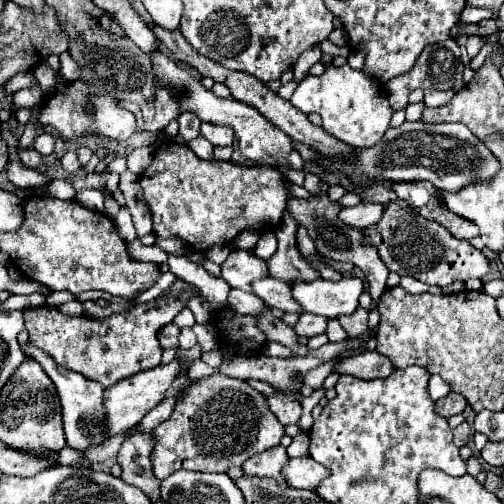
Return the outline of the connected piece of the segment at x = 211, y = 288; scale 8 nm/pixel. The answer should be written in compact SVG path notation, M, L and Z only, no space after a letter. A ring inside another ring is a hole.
M169 256L167 264L175 276L197 286L201 290L201 296L213 306L213 310L223 310L227 306L231 286L221 276L209 274L205 268L189 262L185 256Z

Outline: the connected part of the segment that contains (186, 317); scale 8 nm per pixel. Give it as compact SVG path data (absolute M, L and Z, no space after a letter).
M183 308L177 316L175 316L175 324L179 328L193 328L195 324L195 318L193 318L193 312L189 308Z

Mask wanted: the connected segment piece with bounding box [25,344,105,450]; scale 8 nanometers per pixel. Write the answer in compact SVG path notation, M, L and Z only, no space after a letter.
M27 344L25 354L33 356L43 370L47 372L47 376L53 380L59 400L61 400L61 408L63 408L63 424L65 424L65 438L67 444L75 450L85 450L91 444L99 442L101 436L101 426L103 426L103 418L105 418L105 410L103 410L103 386L99 386L99 382L95 380L87 380L83 378L83 374L75 374L71 370L63 370L55 364L53 358L49 358L45 352L41 352L39 348Z

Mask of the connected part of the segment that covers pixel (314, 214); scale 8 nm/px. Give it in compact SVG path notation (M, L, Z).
M321 180L319 194L311 194L311 198L307 198L307 200L287 198L287 212L297 222L297 226L303 226L307 230L307 234L315 242L315 248L317 248L319 254L329 256L329 258L339 260L339 262L351 262L359 270L363 270L365 276L367 276L367 282L369 282L369 292L371 292L373 300L377 302L379 296L385 292L385 280L387 280L389 270L387 270L385 262L379 258L379 252L375 250L375 246L371 246L365 240L363 230L355 230L355 228L351 228L351 226L347 226L339 220L339 210L343 210L343 206L329 198L327 188L329 188L327 182Z

